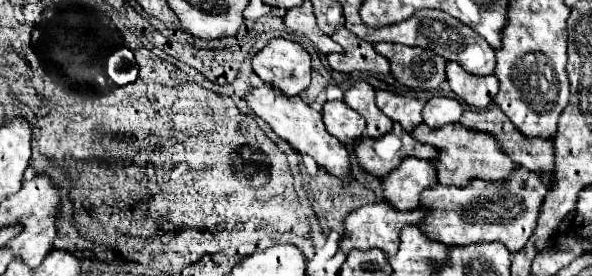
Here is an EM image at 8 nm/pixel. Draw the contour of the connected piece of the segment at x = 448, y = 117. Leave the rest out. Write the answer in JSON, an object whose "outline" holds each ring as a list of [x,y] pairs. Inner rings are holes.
{"outline":[[[433,97],[423,107],[423,121],[431,129],[439,129],[439,127],[443,127],[447,123],[457,123],[461,113],[463,113],[463,109],[461,109],[457,99]]]}

